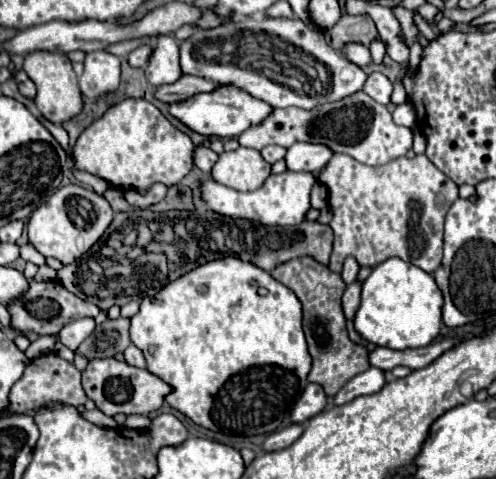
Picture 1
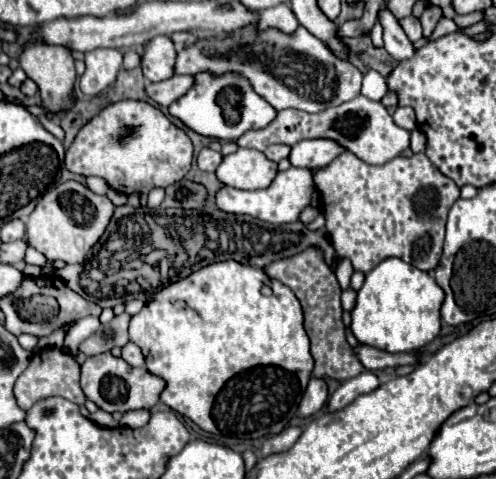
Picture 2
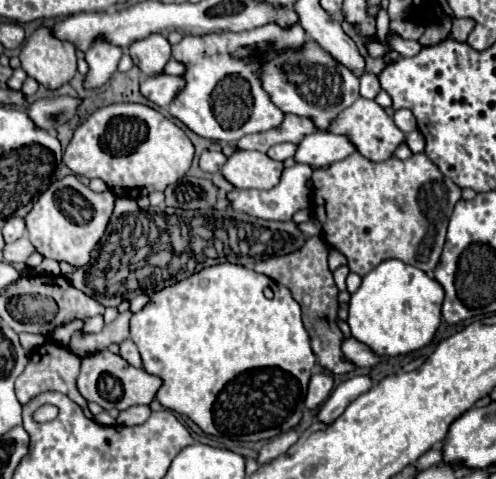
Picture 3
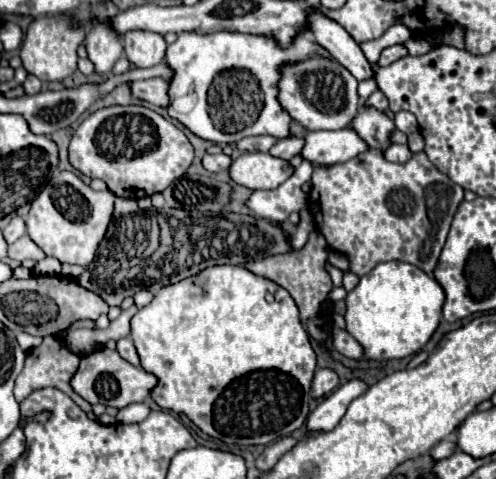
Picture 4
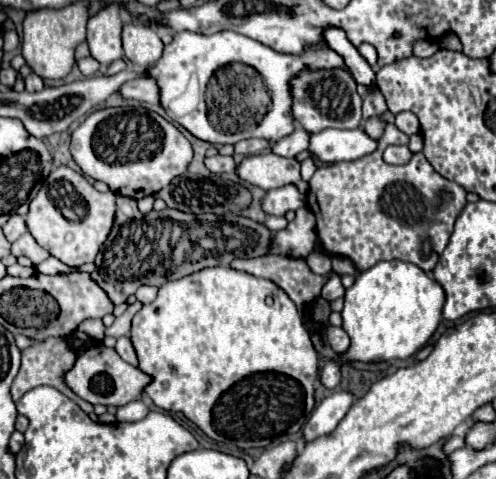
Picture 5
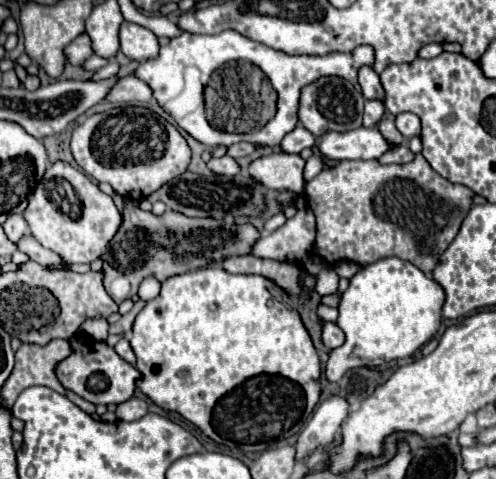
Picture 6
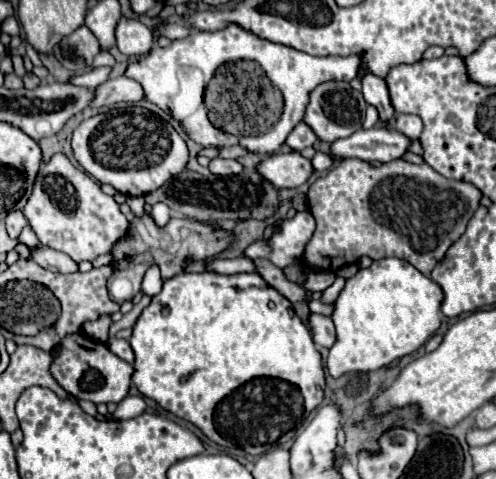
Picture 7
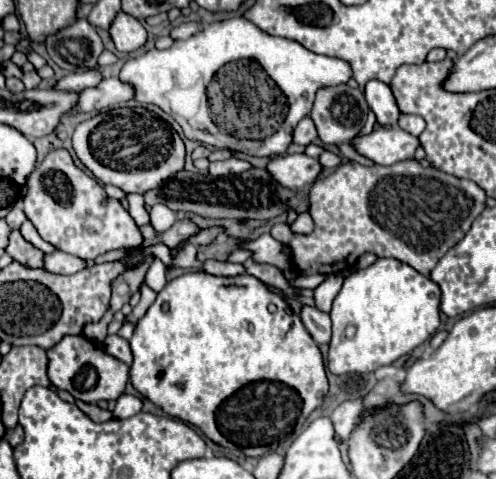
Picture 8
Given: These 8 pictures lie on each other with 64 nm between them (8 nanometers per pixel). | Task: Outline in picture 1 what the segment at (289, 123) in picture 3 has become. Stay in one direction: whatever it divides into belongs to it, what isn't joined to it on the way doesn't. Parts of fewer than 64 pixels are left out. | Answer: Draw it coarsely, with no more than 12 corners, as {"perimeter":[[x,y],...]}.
{"perimeter":[[358,90],[312,110],[274,108],[240,146],[312,142],[376,166],[412,130]]}

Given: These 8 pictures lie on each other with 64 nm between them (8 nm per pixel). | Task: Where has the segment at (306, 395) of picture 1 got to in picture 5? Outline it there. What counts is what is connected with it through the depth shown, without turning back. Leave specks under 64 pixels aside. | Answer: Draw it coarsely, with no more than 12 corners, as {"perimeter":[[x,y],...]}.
{"perimeter":[[328,362],[320,372],[324,388],[334,390],[340,380],[340,362]]}

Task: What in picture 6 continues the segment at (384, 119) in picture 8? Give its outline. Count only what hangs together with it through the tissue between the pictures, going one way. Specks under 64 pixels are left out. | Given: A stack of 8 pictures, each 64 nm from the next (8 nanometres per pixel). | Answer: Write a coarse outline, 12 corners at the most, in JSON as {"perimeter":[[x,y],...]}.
{"perimeter":[[370,66],[358,70],[366,98],[384,100],[380,78]]}

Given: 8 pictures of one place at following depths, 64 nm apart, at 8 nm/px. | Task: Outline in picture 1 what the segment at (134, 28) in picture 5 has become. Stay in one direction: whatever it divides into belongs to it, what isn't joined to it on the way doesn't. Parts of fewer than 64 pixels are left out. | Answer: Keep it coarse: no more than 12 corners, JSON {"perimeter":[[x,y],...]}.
{"perimeter":[[160,36],[146,68],[154,88],[182,76],[176,40]]}

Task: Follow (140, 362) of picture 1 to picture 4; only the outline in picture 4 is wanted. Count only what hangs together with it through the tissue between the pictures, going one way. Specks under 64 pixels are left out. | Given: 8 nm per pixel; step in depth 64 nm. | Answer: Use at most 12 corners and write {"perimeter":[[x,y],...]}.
{"perimeter":[[130,338],[118,342],[118,354],[132,366],[140,366],[134,342]]}

